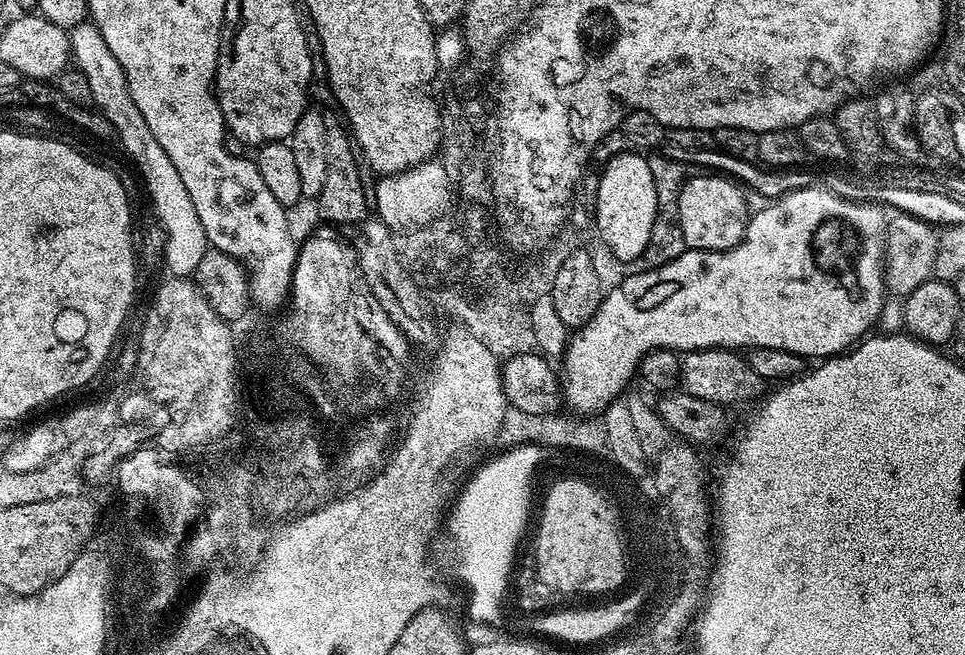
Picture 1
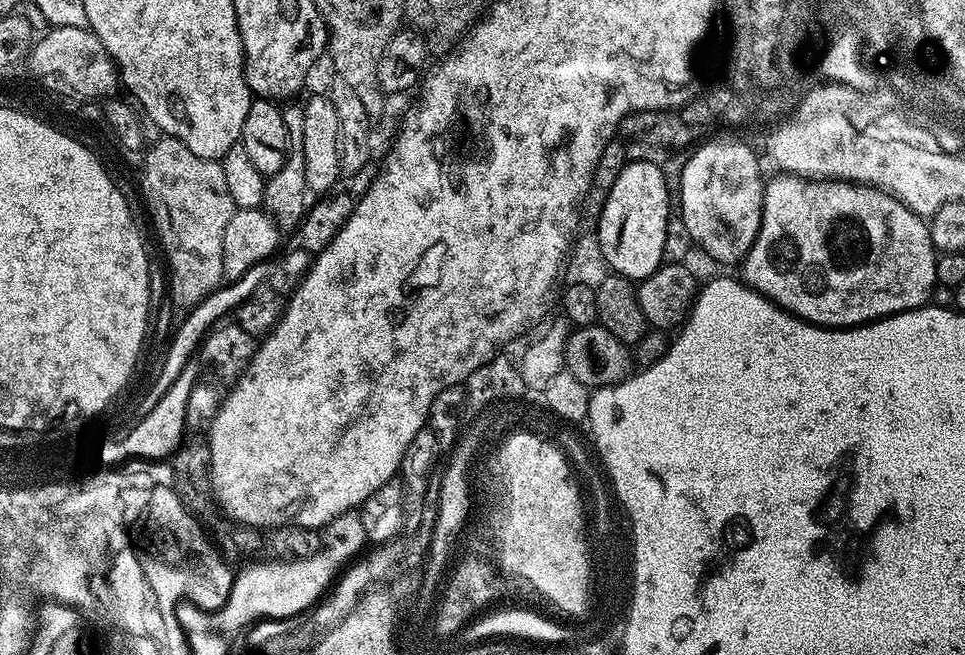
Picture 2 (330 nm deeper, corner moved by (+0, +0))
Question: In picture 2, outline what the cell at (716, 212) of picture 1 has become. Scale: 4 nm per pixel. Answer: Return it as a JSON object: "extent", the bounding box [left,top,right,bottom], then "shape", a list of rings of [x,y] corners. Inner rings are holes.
{"extent":[680,140,766,265],"shape":[[[716,140],[713,144],[704,144],[700,149],[698,148],[699,147],[688,156],[686,166],[682,170],[682,182],[680,183],[680,220],[686,226],[686,230],[690,234],[693,245],[695,245],[697,249],[701,248],[710,259],[717,260],[720,264],[739,265],[744,257],[748,255],[749,250],[752,249],[752,244],[756,240],[757,234],[760,233],[760,219],[764,213],[764,186],[766,180],[760,173],[757,153],[755,151],[752,152],[750,145],[735,144],[732,140]]]}

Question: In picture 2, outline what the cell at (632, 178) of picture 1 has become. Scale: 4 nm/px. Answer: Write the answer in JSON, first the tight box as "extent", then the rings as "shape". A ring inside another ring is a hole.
{"extent":[598,160,669,282],"shape":[[[641,160],[625,163],[615,173],[605,196],[604,206],[599,209],[598,229],[604,262],[615,275],[627,276],[633,282],[642,281],[654,274],[664,260],[669,210],[663,167]]]}

